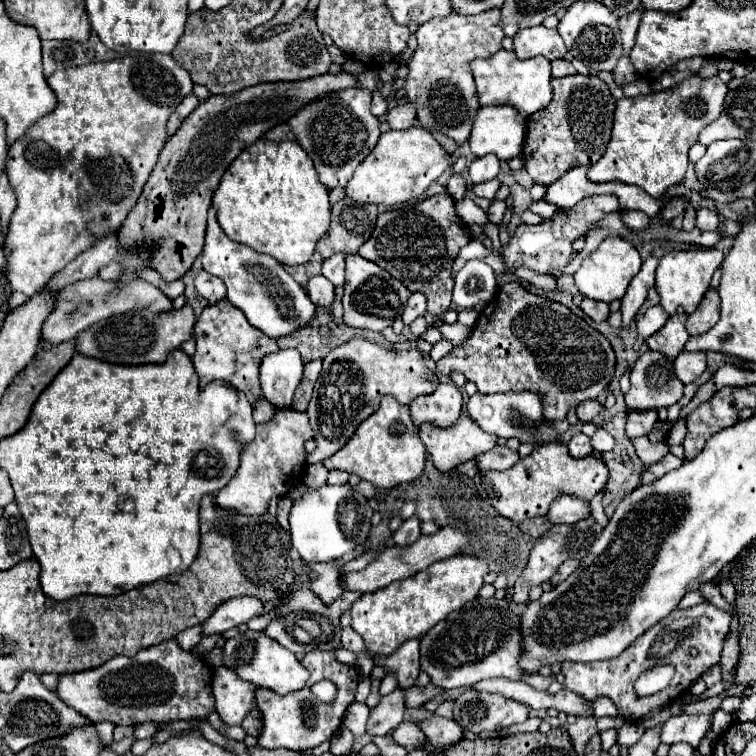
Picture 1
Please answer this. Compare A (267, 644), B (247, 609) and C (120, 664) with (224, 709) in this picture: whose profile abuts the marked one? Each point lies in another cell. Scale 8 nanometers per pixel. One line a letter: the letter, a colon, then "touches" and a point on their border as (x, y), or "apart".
A: touches (239, 676)
B: apart
C: touches (211, 689)

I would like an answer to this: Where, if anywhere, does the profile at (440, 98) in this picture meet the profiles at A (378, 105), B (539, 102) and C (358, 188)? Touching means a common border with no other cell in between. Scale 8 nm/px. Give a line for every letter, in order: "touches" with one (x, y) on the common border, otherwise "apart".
A: apart
B: touches (473, 76)
C: touches (423, 127)

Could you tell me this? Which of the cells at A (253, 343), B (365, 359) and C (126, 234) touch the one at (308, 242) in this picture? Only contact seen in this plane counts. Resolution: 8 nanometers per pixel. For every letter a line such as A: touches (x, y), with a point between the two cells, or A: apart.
A: apart
B: apart
C: touches (229, 165)

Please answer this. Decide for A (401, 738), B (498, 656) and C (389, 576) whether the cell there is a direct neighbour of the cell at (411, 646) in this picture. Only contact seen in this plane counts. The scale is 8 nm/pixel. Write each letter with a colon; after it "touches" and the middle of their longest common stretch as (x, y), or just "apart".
A: apart
B: touches (418, 655)
C: apart

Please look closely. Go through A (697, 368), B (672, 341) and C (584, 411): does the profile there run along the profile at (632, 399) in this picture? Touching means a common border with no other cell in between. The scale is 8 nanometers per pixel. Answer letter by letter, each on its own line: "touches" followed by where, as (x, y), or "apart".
A: touches (675, 375)
B: touches (661, 353)
C: apart

